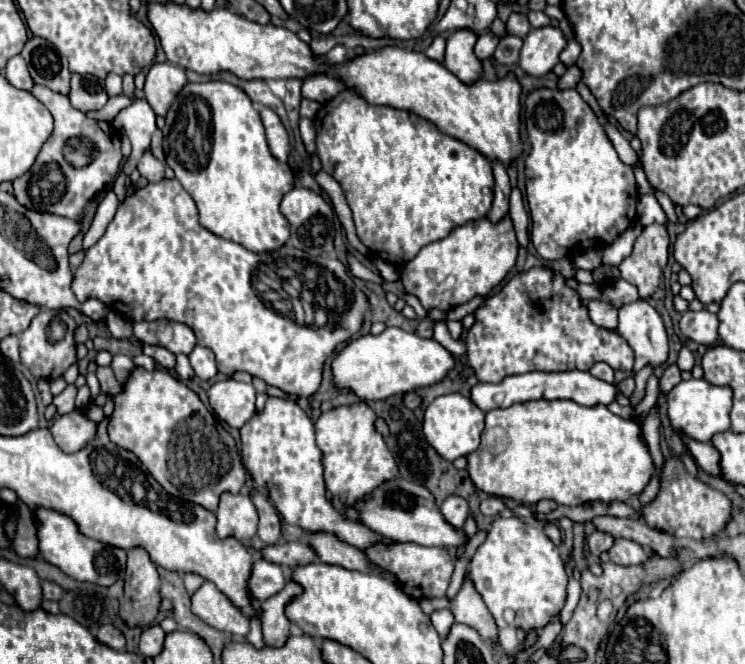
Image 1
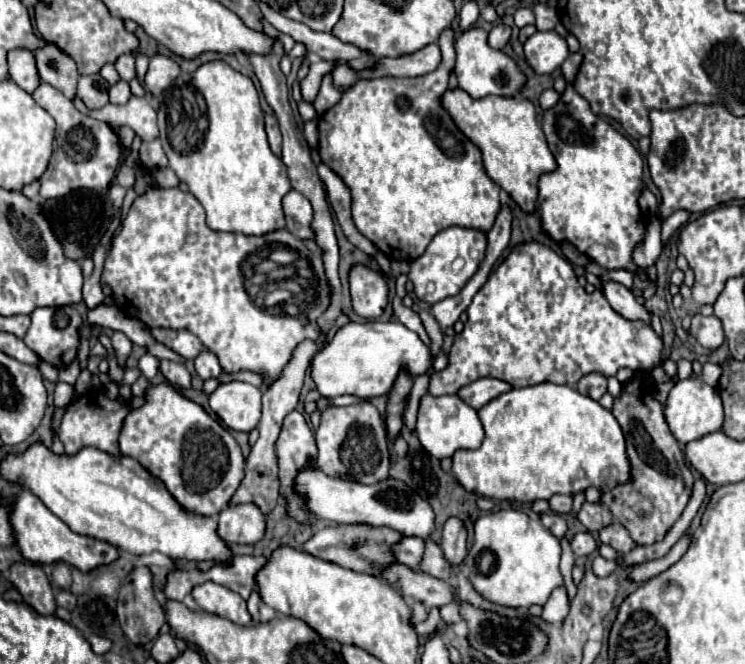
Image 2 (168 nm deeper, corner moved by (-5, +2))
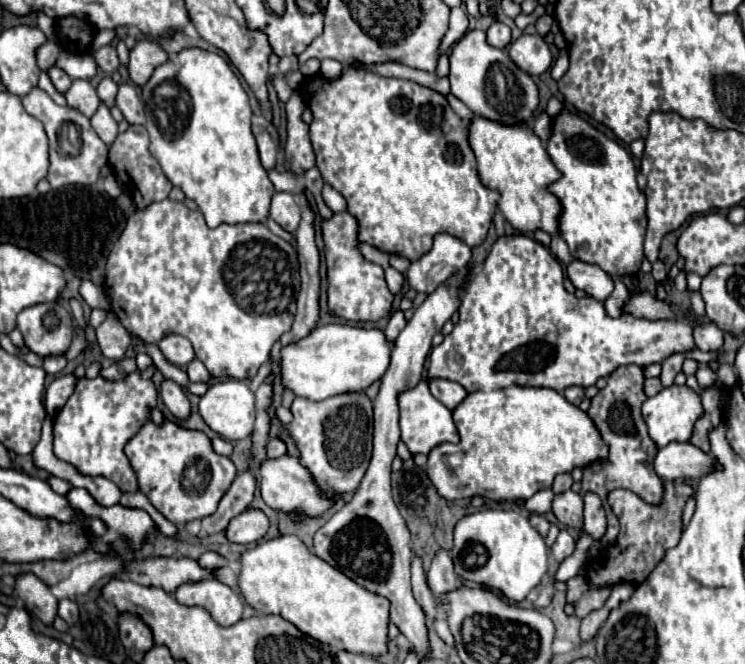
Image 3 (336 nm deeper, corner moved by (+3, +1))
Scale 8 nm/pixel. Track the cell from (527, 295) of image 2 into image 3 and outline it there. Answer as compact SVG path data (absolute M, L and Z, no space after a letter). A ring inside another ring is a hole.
M525 235L499 237L485 263L473 273L469 287L461 299L459 321L449 335L445 335L439 347L429 355L429 377L441 377L465 387L467 393L491 391L509 385L519 387L545 387L563 393L567 387L589 387L597 379L607 377L615 367L661 363L673 353L693 351L693 327L681 321L647 321L633 315L621 315L617 319L605 313L605 307L597 299L577 299L563 287L563 269L557 257L535 239Z

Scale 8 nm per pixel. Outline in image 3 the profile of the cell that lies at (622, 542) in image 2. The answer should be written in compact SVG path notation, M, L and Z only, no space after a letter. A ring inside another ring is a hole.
M585 493L583 495L583 503L585 503L585 525L583 531L587 531L593 539L601 539L603 531L607 529L607 521L603 515L603 507L601 507L601 499L597 493Z

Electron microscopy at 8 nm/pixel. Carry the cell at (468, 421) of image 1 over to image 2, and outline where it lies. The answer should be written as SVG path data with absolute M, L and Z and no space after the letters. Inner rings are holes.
M423 396L419 406L419 418L417 418L417 436L421 446L435 458L449 458L457 450L473 450L479 448L483 442L483 424L477 416L477 410L465 404L459 396Z

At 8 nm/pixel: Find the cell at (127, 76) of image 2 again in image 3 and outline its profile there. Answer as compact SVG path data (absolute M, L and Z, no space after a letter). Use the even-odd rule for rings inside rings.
M105 45L105 47L101 47L99 51L95 51L93 59L95 59L97 67L99 67L101 71L105 71L107 75L111 75L113 71L117 71L117 67L119 67L117 51L115 51L113 45Z

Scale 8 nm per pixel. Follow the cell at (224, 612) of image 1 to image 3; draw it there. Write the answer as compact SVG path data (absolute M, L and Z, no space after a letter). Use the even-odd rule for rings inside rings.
M217 579L183 583L175 591L175 599L181 605L195 605L207 609L211 617L223 627L237 623L243 613L243 601L239 599L239 595Z

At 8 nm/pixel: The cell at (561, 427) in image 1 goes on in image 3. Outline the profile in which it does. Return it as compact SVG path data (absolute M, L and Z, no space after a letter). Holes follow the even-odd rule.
M551 389L473 391L453 409L453 421L461 437L459 443L433 447L425 469L445 499L469 499L473 495L493 501L529 499L539 489L551 487L555 475L607 457L607 445L599 439L587 413Z

